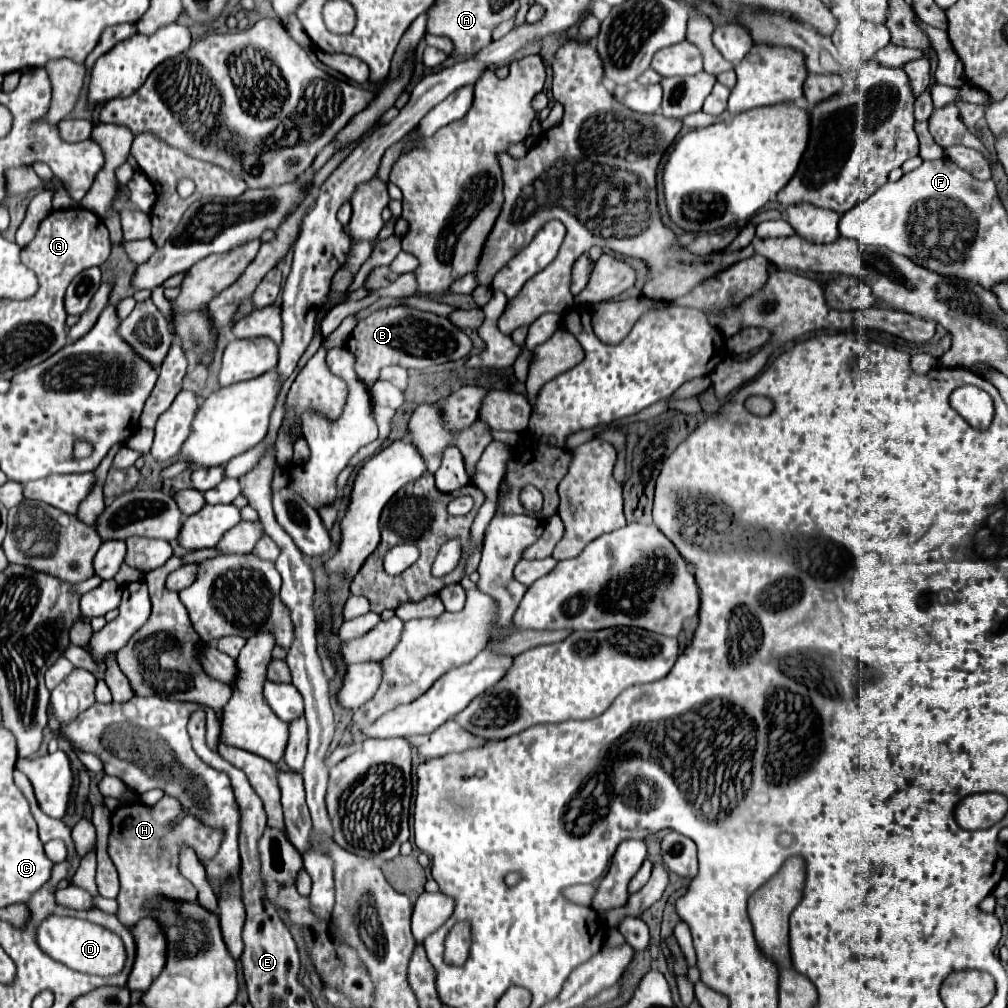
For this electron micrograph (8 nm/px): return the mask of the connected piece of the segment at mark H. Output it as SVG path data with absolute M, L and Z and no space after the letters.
M164 796L156 806L148 808L144 804L126 804L112 814L112 832L108 838L108 854L120 876L120 894L118 894L118 920L124 926L134 926L140 918L144 918L142 902L150 896L164 894L176 900L196 900L194 886L180 874L178 870L178 846L188 844L196 850L198 858L210 858L218 852L218 844L222 840L222 832L216 832L196 818L186 816L180 818L178 800Z

